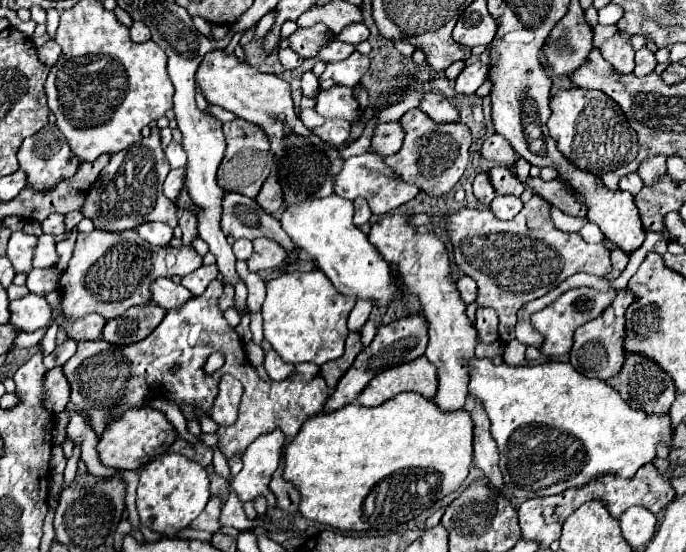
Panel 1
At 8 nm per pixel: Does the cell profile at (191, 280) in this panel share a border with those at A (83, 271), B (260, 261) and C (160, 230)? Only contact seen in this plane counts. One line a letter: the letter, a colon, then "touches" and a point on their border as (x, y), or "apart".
A: touches (192, 270)
B: apart
C: apart

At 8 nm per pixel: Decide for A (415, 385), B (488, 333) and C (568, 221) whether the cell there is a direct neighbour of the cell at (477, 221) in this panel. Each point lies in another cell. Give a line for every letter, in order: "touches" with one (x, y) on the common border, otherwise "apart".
A: apart
B: touches (497, 316)
C: touches (559, 227)

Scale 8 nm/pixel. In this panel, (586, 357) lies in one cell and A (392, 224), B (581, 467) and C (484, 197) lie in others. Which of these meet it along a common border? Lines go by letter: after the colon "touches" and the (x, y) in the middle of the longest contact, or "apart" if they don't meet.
A: apart
B: touches (585, 375)
C: apart

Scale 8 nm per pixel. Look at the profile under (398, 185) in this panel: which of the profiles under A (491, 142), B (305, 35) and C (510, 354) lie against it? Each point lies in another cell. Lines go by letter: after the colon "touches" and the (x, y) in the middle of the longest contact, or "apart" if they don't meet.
A: apart
B: apart
C: apart

